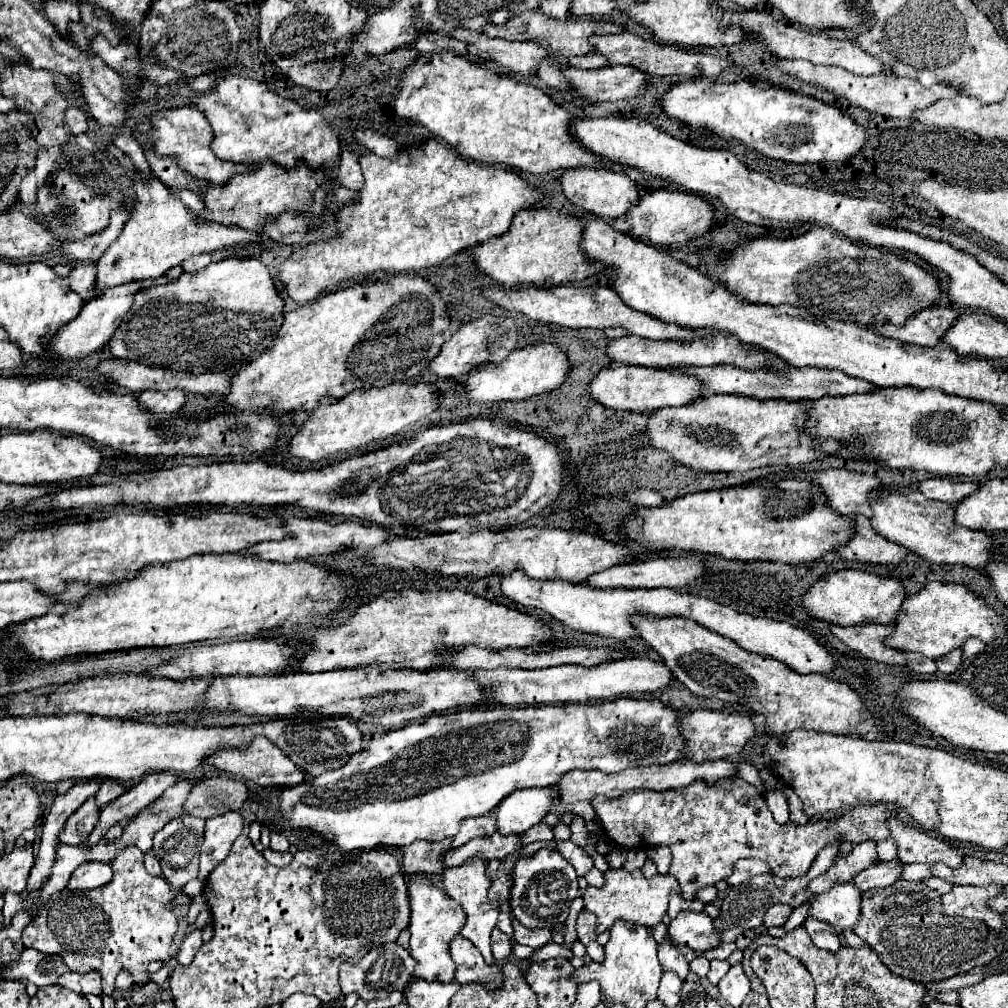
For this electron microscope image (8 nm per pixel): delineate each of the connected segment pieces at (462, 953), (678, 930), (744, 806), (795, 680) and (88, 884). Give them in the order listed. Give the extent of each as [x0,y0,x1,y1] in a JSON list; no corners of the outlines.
[[450,936,502,988],[668,910,720,952],[592,778,890,900],[638,618,878,736],[68,862,112,890]]

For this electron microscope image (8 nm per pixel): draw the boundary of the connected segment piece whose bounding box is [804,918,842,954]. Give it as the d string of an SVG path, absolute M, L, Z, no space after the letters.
M808 918L804 922L812 942L818 946L818 948L824 948L824 950L830 950L832 954L836 954L840 948L842 948L842 942L840 942L840 936L838 932L828 924L828 922L820 922L820 920L814 920L814 918Z

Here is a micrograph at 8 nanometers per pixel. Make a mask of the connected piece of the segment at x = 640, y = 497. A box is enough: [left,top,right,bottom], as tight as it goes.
[628,490,664,506]

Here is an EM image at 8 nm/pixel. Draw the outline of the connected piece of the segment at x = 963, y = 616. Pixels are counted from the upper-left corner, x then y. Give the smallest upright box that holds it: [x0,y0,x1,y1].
[886,582,1006,658]

